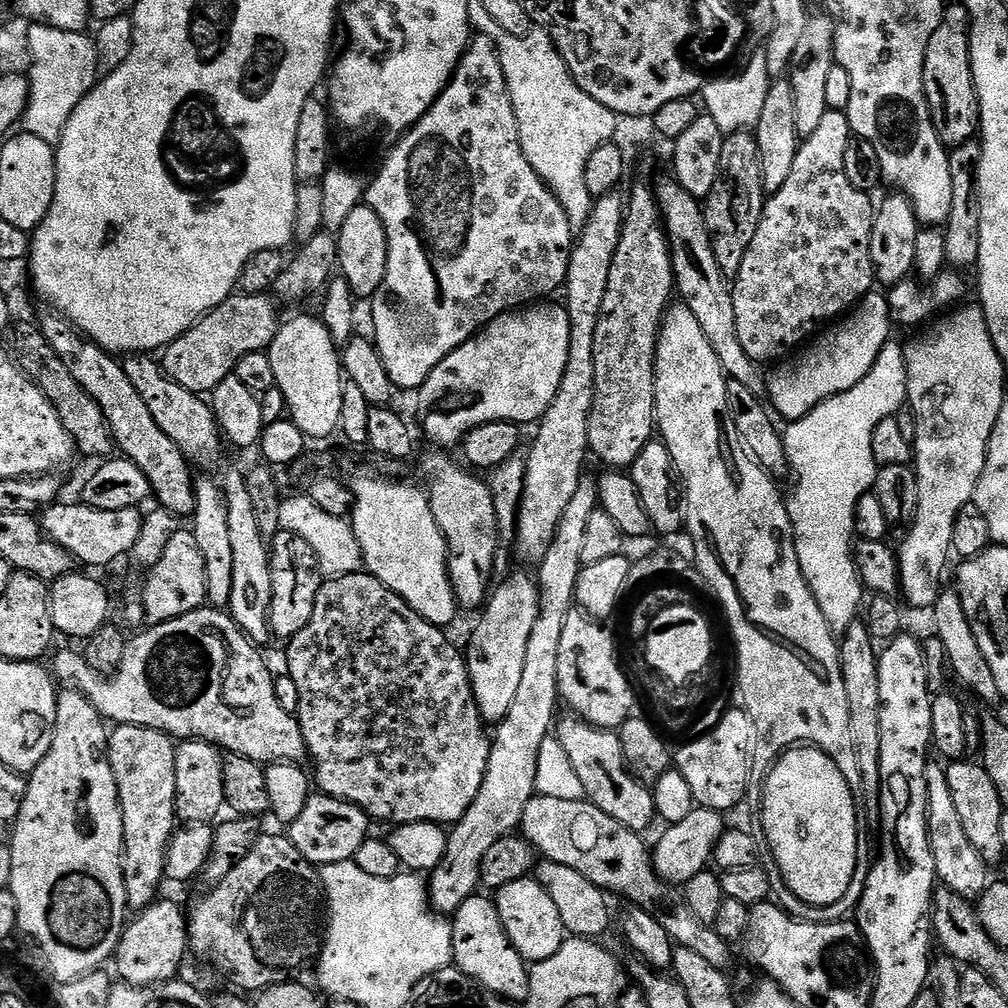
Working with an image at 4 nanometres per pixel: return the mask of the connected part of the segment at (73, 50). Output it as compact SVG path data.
M33 23L29 30L33 65L26 77L29 84L28 106L22 117L23 131L42 138L53 146L60 143L70 114L98 83L98 54L96 41L85 33L67 33L48 25Z

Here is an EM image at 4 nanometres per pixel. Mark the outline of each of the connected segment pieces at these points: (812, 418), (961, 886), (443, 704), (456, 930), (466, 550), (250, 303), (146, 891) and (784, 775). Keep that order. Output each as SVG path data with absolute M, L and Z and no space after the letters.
M889 342L882 346L873 368L852 389L829 400L824 400L810 414L800 420L793 420L783 429L784 445L788 455L788 467L796 472L796 485L792 488L792 497L786 503L792 533L796 539L798 566L802 570L802 578L806 578L806 586L810 586L810 594L814 594L814 602L818 602L818 610L822 610L822 618L826 618L826 626L830 626L833 636L843 638L862 612L866 600L866 589L860 580L854 555L854 537L856 536L856 507L862 494L873 491L878 465L872 456L872 431L878 422L888 416L895 416L905 407L907 392L907 362L904 360L905 345Z
M929 763L926 770L926 794L928 795L928 837L934 854L936 879L943 887L954 894L966 898L970 902L979 901L980 895L988 889L990 865L983 860L970 846L970 838L966 838L966 830L958 818L958 809L954 807L954 797L950 794L950 785L946 782L946 774L941 765Z
M361 570L350 574L349 576L337 576L328 578L321 583L318 590L318 598L314 602L314 614L310 618L310 622L306 622L306 626L291 640L287 641L288 648L288 668L286 674L290 678L294 678L294 686L298 686L298 710L294 713L300 722L302 730L302 738L308 747L308 756L310 760L316 763L316 776L314 772L314 784L316 784L321 793L326 796L333 796L336 800L345 800L351 804L357 804L358 807L366 813L373 821L381 820L387 826L399 826L402 824L413 824L414 822L430 822L431 824L439 824L441 826L456 825L460 819L466 814L466 810L470 810L470 806L474 802L474 798L478 795L478 790L482 790L482 782L486 778L486 770L490 762L490 754L492 753L492 741L489 733L484 733L486 722L480 717L480 707L476 704L476 699L472 693L472 683L470 682L470 674L468 673L468 662L463 651L460 652L452 645L452 640L448 637L449 633L445 629L440 628L436 624L426 622L426 618L422 618L415 610L404 601L398 594L394 594L394 590L390 590L382 582L378 582L378 578L374 578L367 571Z
M465 895L463 897L465 900L456 908L456 917L451 917L452 959L455 967L468 975L481 988L493 992L495 996L499 996L502 1000L509 1002L515 1002L515 1000L520 1000L520 1002L527 1001L529 965L520 957L518 950L514 950L510 938L502 926L502 918L496 909L495 899L488 897L487 900L486 897L480 895Z
M428 450L424 456L424 472L432 479L432 513L442 530L445 540L448 542L448 577L452 583L452 589L456 595L457 605L461 609L476 608L487 601L490 595L490 583L492 572L496 568L496 557L498 555L498 533L496 531L496 511L494 510L494 498L491 487L484 484L463 463L454 461L448 457L449 453L444 450Z
M233 294L223 300L213 312L208 312L189 332L183 332L162 352L164 373L178 386L197 394L211 394L227 376L233 375L236 363L247 352L267 350L278 334L282 316L276 313L278 304L271 295L245 296Z
M121 724L111 729L108 738L108 761L114 770L124 823L124 885L128 895L128 907L136 914L156 903L161 895L160 883L165 883L166 880L164 867L166 866L168 843L172 841L172 833L178 828L176 787L174 786L175 757L176 744L173 737L166 732L133 724Z
M794 746L787 749L775 759L771 767L772 766L773 768L766 778L764 790L762 792L762 826L768 846L771 850L771 852L769 852L771 859L777 862L781 870L783 881L787 884L788 889L790 889L800 901L804 901L804 903L810 906L834 905L836 902L840 901L847 890L849 890L849 886L855 876L855 870L860 865L860 859L858 859L858 830L860 831L860 818L853 787L848 783L848 779L845 778L844 772L841 770L836 760L830 759L824 751L815 746Z

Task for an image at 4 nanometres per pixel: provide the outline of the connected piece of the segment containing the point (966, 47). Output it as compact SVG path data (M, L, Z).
M949 3L944 10L938 30L934 30L926 45L926 62L922 66L922 82L925 84L926 106L938 138L951 150L973 139L980 130L980 103L974 86L970 40L970 21L963 3Z

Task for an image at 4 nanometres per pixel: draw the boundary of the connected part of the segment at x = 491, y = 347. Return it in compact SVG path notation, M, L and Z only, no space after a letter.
M540 302L535 306L525 306L519 310L504 313L497 320L492 320L486 327L480 329L476 335L471 336L465 344L458 346L450 353L445 360L438 362L438 366L426 378L426 382L418 390L420 396L420 424L424 427L424 432L428 435L429 445L439 446L441 449L451 449L451 444L459 445L463 441L465 434L483 424L505 420L511 424L527 426L528 423L539 421L541 416L546 414L550 402L554 402L554 394L558 394L558 382L562 382L562 370L566 370L566 358L570 354L570 318L568 311L559 303Z

